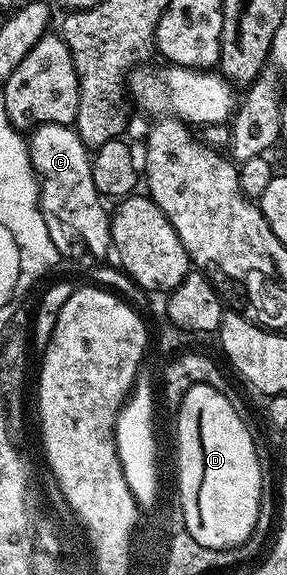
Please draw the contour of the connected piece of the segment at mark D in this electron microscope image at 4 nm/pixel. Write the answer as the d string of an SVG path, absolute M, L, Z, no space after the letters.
M190 387L182 399L176 417L176 465L180 468L180 494L178 500L184 512L184 528L198 539L202 547L233 549L257 532L256 520L260 514L260 499L265 492L264 473L260 470L260 457L256 454L256 441L232 406L233 398L220 394L214 387Z

